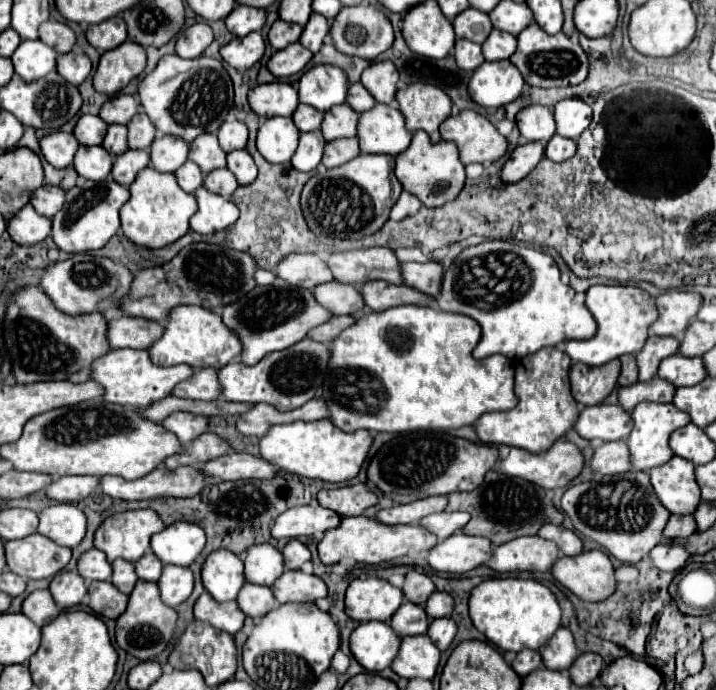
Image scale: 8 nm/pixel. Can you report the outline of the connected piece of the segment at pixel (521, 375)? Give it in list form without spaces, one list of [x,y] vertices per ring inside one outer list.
[[[545,347],[517,361],[515,365],[515,395],[517,405],[509,411],[485,413],[475,423],[477,437],[489,445],[511,445],[531,453],[549,449],[553,441],[561,439],[577,419],[577,403],[569,389],[569,357],[559,347]]]

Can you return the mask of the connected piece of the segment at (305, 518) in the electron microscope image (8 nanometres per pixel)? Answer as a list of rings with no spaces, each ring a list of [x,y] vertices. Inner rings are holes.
[[[309,503],[301,507],[291,507],[281,513],[271,525],[271,535],[275,539],[287,537],[308,537],[319,542],[327,529],[337,527],[341,517],[319,503]]]

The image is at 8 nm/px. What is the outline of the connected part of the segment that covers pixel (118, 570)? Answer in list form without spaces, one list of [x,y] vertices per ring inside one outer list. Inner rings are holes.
[[[117,559],[115,563],[113,563],[113,579],[111,579],[111,583],[117,587],[117,589],[121,589],[121,593],[131,593],[133,591],[133,587],[135,587],[135,583],[137,583],[137,573],[135,573],[135,567],[133,567],[133,563],[129,563],[129,561],[125,561],[125,559]]]

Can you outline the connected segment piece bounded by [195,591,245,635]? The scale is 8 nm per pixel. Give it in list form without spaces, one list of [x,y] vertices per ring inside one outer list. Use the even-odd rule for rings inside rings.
[[[207,591],[195,603],[195,619],[213,625],[225,633],[235,635],[245,621],[245,613],[239,609],[235,601],[231,603],[217,603]]]

